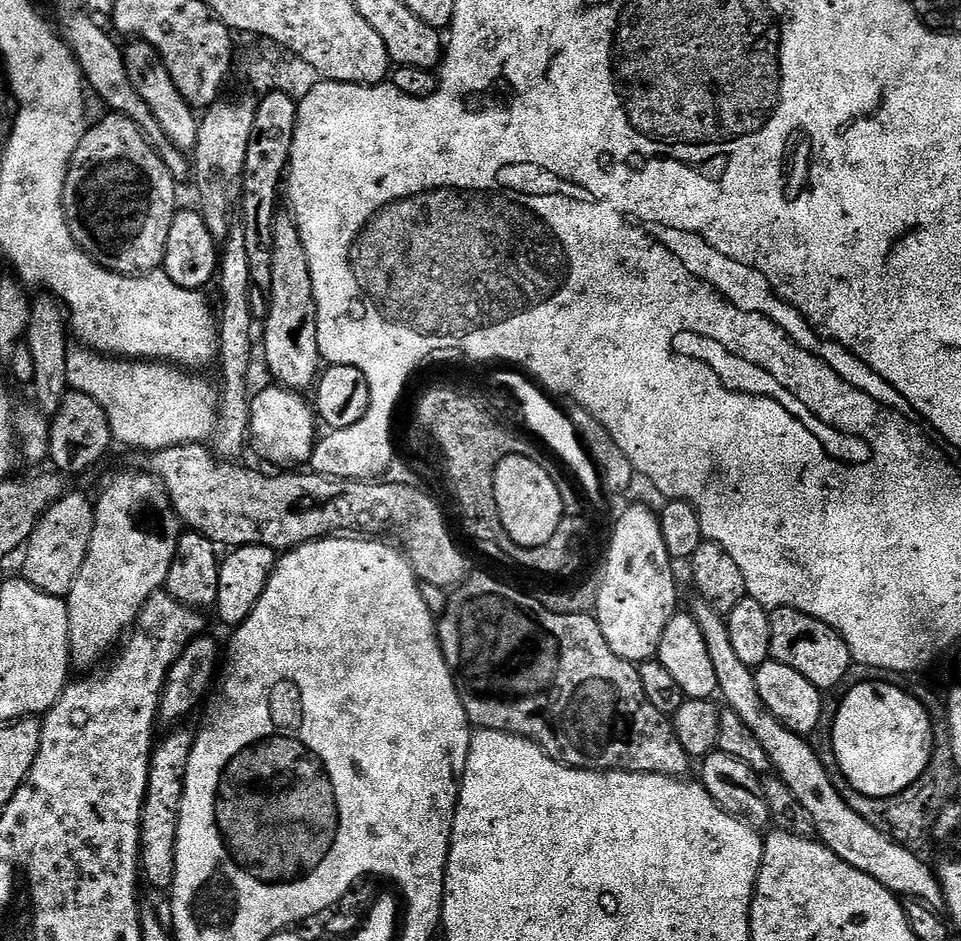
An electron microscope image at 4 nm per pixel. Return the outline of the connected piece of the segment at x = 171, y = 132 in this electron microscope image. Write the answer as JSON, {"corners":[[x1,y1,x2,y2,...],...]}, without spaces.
{"corners":[[136,38,131,41,129,48,123,49,126,70,130,74,130,82,134,82,134,90,142,94,142,102,150,106,150,114,158,118,158,123,166,132,166,137,170,138,178,150,191,153,198,142,198,130,200,121,197,109,182,98,178,86,174,86,174,78,170,78,170,70,162,62,162,58,145,40]]}

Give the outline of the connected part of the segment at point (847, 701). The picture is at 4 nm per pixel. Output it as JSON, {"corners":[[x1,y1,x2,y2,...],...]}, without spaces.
{"corners":[[873,678,857,682,840,701,838,718,832,731,832,754,855,792,881,800,906,790,926,770,933,747,932,719,915,695,911,696,892,684,883,684,879,678]]}

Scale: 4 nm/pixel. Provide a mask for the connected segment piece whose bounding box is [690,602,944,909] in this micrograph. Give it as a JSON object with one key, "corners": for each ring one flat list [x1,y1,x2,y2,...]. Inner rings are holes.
{"corners":[[696,602,696,605,690,608,690,614,698,622,702,638,706,638,706,650,710,650,714,678,718,678,719,699,730,710,734,710,734,714,738,714,738,718,742,718,742,722,746,722,750,730,754,730,754,738,762,742,762,750,766,750,775,775,801,803,819,842,825,844,834,854,838,854,842,862,854,866,854,870,870,874,874,882,878,882,883,888,889,888,897,897,915,898,929,908,939,909,944,903,944,895,933,865,919,860,912,853,915,851,911,847,891,840,889,836,882,834,882,830,870,826,870,822,854,814,854,810,850,810,850,806,842,802,842,794,834,790,834,782,830,782,830,774,826,774,822,762,818,762,818,754,814,754,811,743,796,732,791,732,780,720,774,718,774,714,770,714,758,694,755,671,748,668,746,662,738,659,738,653,730,642,727,619,703,602]]}

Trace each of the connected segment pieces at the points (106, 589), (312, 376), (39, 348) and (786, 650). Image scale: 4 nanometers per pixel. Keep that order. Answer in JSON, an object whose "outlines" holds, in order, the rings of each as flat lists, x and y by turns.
{"outlines":[[[124,472,121,476,114,477,101,490,100,497,95,497,94,507,96,517,90,550,86,554,86,562,82,562,82,570,74,586,66,597,70,622,71,663,75,667,77,664,80,668,88,668,84,670,95,669,95,664,104,655,107,657,125,639,126,633,140,617,140,609,144,607,145,602,164,588,182,535,180,517,172,508,164,487,151,474,143,476,140,472]],[[288,210,281,211,274,222,273,274,267,294,268,318,263,321,262,328,264,360,273,376,271,379,281,388,311,389,322,371,314,282,296,217]],[[40,294,32,300,32,313,30,314,30,330,26,341,26,348,34,358,34,380,30,391,36,395,35,407,45,417,55,416,62,406,62,398,70,390,70,373,68,370,68,353,70,343,70,324,66,319,65,309,59,300,51,294]],[[778,608,771,613,770,650,771,659,790,666,790,670,798,670,802,678,821,690,831,690,838,686,854,664,846,642,833,628,826,626,826,622,810,618,810,614,802,614,793,608]]]}

